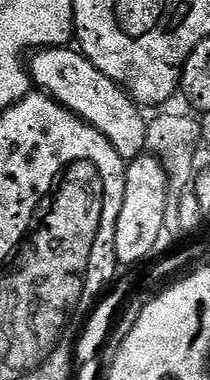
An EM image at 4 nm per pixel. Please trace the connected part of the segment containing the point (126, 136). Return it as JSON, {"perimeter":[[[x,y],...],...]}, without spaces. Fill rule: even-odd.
{"perimeter":[[[42,47],[32,52],[27,63],[29,78],[36,90],[50,95],[56,103],[62,103],[87,125],[99,129],[107,141],[119,153],[119,157],[132,161],[146,154],[149,143],[149,123],[141,104],[121,84],[111,81],[107,73],[99,73],[95,65],[81,54],[80,50],[68,47]]]}

